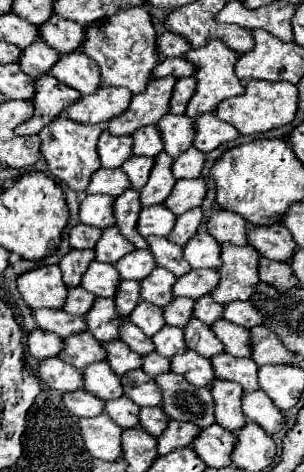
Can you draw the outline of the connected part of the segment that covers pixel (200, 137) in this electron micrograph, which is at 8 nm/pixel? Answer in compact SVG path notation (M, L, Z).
M213 113L195 115L193 125L195 125L193 147L201 149L203 153L219 147L221 143L227 143L227 141L239 137L239 133L237 133L237 129L233 129L233 125L217 119Z

